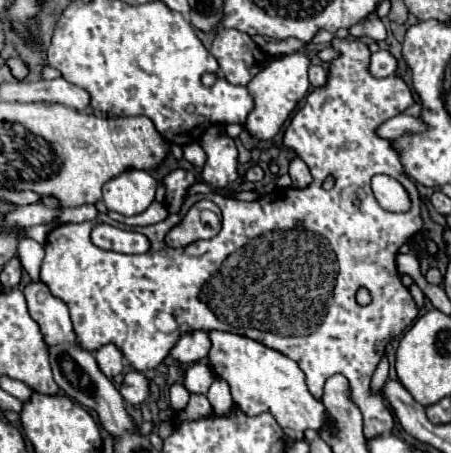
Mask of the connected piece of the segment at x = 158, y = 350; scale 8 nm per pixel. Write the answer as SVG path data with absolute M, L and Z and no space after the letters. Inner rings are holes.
M335 37L333 47L341 53L341 57L331 61L327 85L307 95L305 105L291 119L291 125L287 127L282 140L284 147L295 151L304 162L309 162L313 173L313 185L305 189L293 189L293 187L275 189L275 193L267 193L265 197L253 203L221 197L213 191L207 195L195 193L187 197L187 201L183 203L177 215L169 215L167 219L155 225L130 227L99 213L93 219L93 223L91 221L63 223L47 235L47 241L45 241L47 255L41 265L41 281L47 283L47 287L55 297L63 299L69 305L73 331L77 337L77 345L81 349L93 353L103 345L113 343L127 357L127 361L135 371L145 371L145 369L155 369L169 355L175 341L183 333L191 333L197 329L237 333L253 341L259 341L265 347L275 349L285 357L293 359L305 373L307 387L315 399L321 399L321 391L329 375L335 375L335 373L345 375L351 383L353 401L359 405L363 413L365 435L375 437L375 435L391 433L395 423L393 423L391 411L385 405L383 393L371 395L369 385L371 385L373 371L385 353L385 345L393 337L401 335L419 313L409 289L401 283L401 277L397 275L395 257L399 253L399 247L411 241L411 235L415 235L423 227L423 219L421 219L419 191L415 183L405 175L399 161L399 153L391 147L387 139L379 139L375 135L375 129L383 121L395 117L397 113L413 105L413 93L397 75L375 79L369 73L371 53L365 43L357 39L343 41ZM379 173L397 179L407 189L411 199L409 211L391 213L391 211L385 211L375 201L369 181L373 175L379 175ZM329 175L333 175L335 185L333 189L325 191L323 181ZM199 199L209 199L221 209L221 215L223 215L221 233L217 233L215 239L207 239L207 241L201 239L181 249L167 247L163 241L167 231L179 225L183 215ZM101 223L147 235L151 241L151 249L145 255L121 255L121 253L103 251L95 247L89 235L91 235L91 229ZM359 287L367 287L373 297L373 301L367 307L361 307L355 301L355 293ZM161 311L171 313L175 317L179 325L175 333L165 335L159 329L155 329L155 317Z

